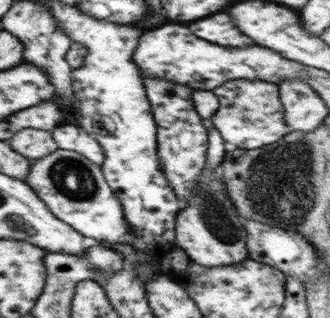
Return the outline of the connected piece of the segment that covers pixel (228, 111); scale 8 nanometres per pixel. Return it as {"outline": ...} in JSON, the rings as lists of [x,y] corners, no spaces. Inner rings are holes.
{"outline":[[[239,79],[239,83],[237,81],[223,83],[221,87],[213,89],[213,93],[217,95],[221,105],[210,120],[229,148],[259,149],[259,147],[279,141],[291,132],[284,120],[284,107],[279,97],[277,83],[267,83],[265,80],[247,81],[247,79]]]}

